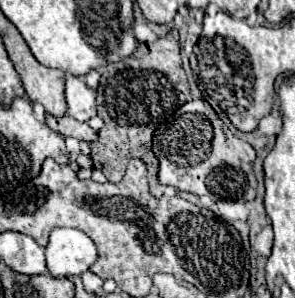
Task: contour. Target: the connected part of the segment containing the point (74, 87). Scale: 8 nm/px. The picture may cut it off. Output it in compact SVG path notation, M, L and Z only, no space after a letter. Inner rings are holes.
M66 75L66 103L68 115L76 121L88 121L96 115L96 91L80 77Z

